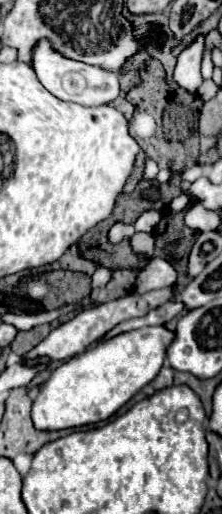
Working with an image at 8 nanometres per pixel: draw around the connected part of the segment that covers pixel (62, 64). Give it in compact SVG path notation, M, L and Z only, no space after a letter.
M39 42L37 50L35 50L35 58L33 58L33 68L35 68L35 74L41 80L41 84L59 100L77 102L83 106L101 106L101 104L113 102L119 96L119 80L113 72L101 70L97 66L85 66L83 62L73 62L69 58L63 58L49 46L49 42Z

